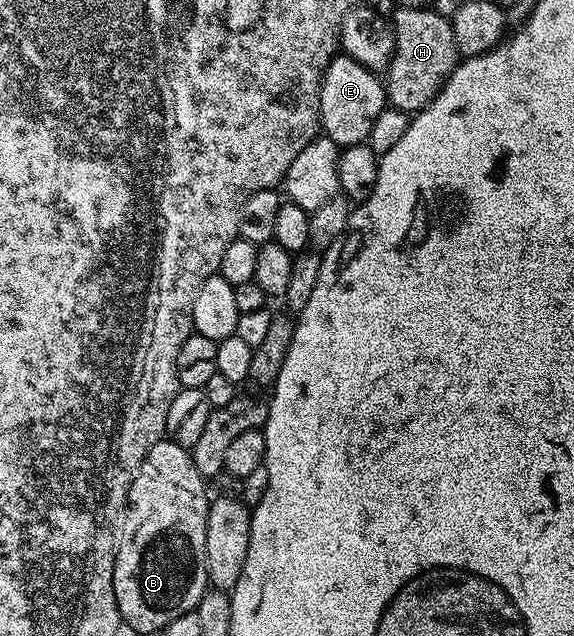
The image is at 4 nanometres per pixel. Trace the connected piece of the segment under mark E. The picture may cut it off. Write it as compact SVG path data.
M337 55L324 68L324 77L320 81L320 129L323 136L329 137L339 147L363 145L370 135L370 127L374 127L374 119L386 108L386 85L380 81L375 72L358 63L353 57Z

